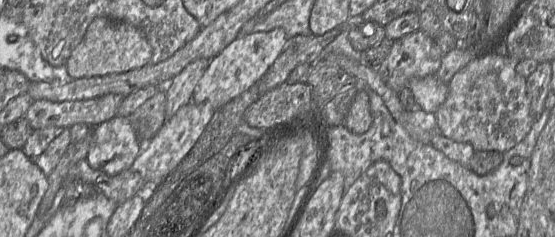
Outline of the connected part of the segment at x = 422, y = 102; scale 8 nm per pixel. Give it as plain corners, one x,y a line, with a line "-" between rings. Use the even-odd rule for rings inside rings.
436,74
412,78
409,82
409,88
419,105
419,109
434,114
445,102
449,92
449,85
440,81

